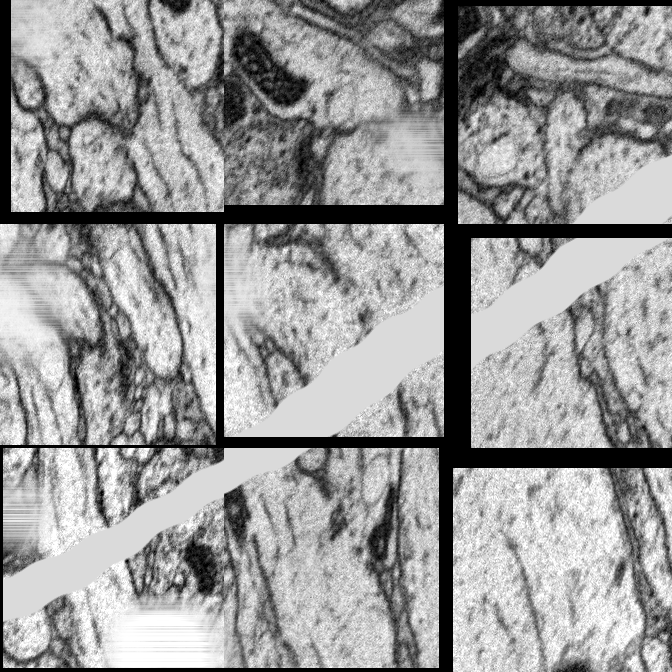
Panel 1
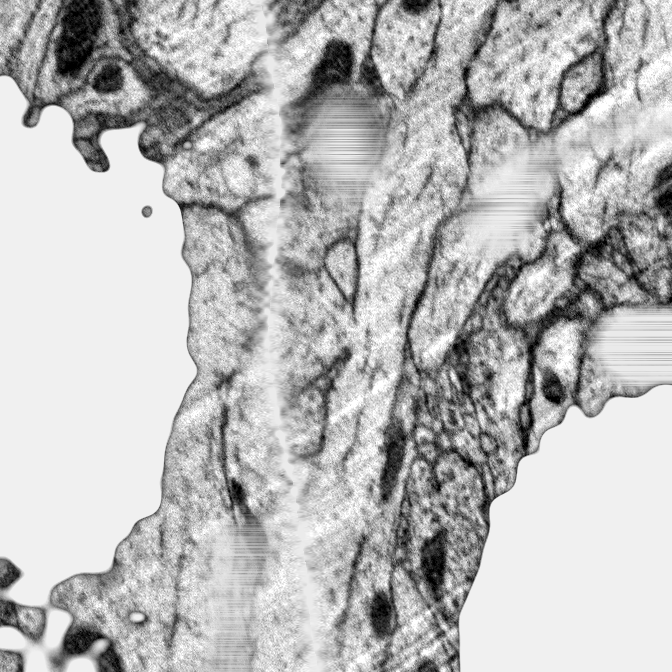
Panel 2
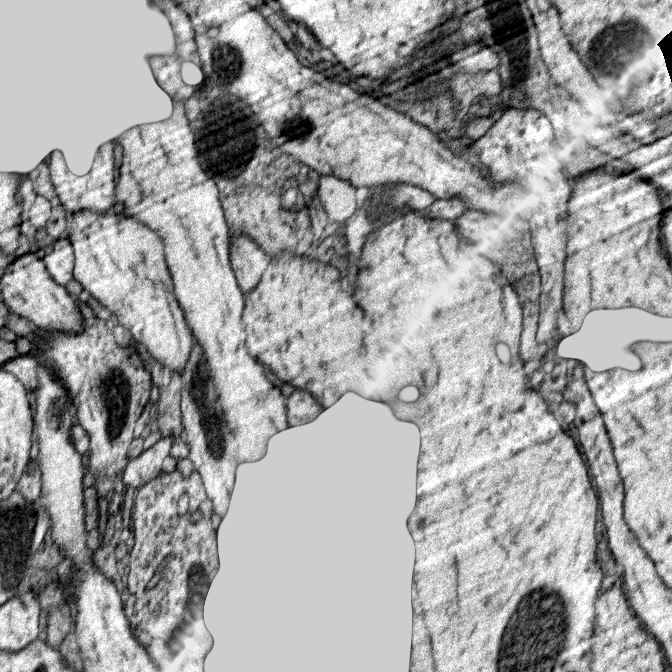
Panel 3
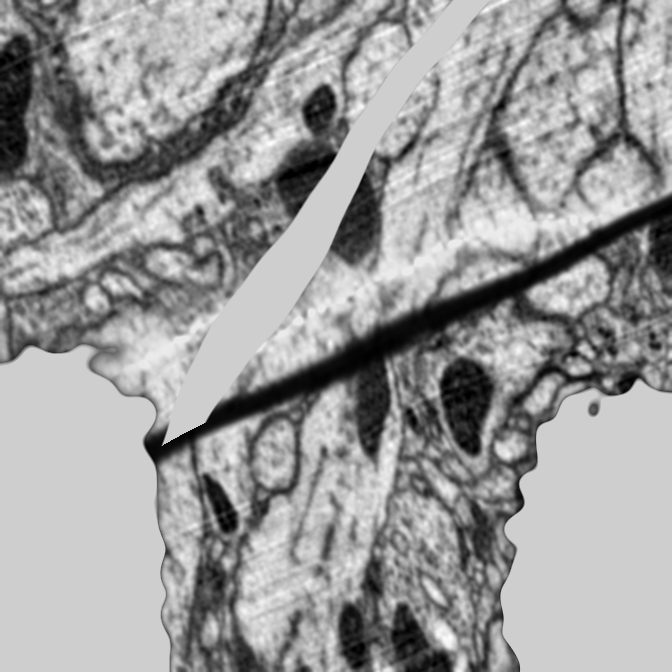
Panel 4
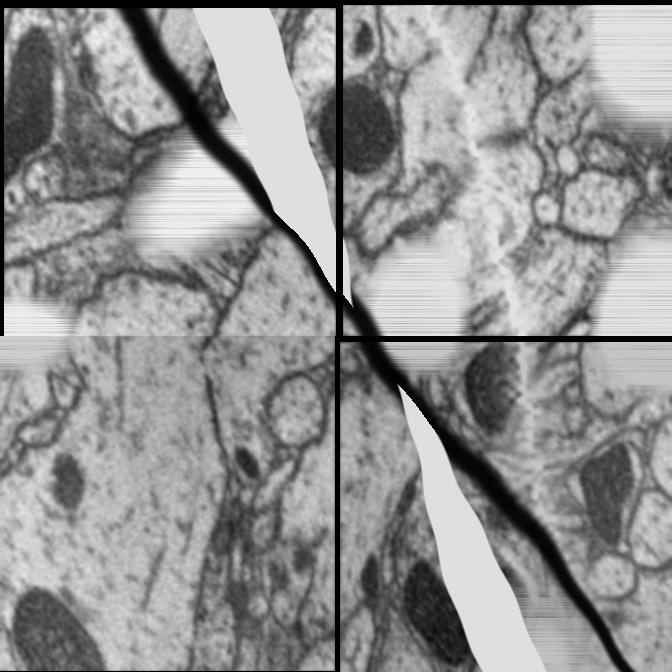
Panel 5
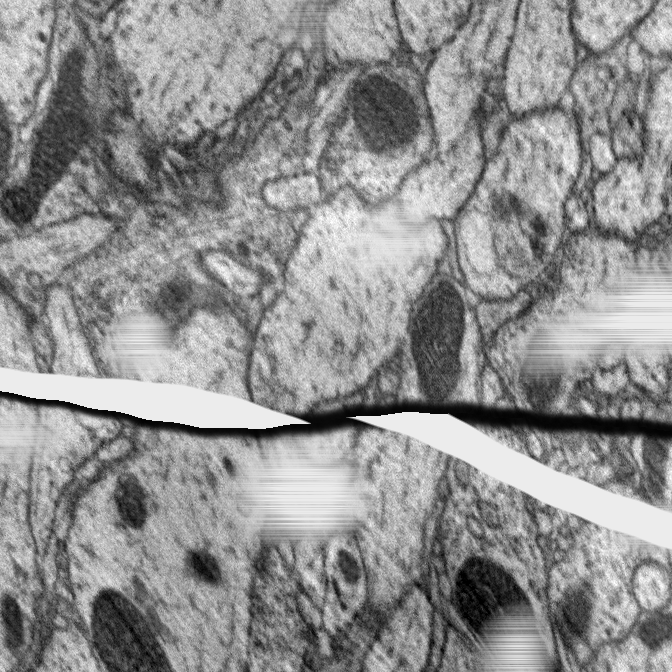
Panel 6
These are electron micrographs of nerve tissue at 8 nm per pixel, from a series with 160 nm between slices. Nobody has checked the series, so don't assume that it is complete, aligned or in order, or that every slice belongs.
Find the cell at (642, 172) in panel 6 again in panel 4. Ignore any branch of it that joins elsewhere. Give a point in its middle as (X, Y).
(571, 283)

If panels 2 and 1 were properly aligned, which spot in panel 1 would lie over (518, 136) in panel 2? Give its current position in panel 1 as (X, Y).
(87, 116)

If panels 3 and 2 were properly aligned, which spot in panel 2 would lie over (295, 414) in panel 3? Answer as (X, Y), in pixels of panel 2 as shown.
(303, 403)

